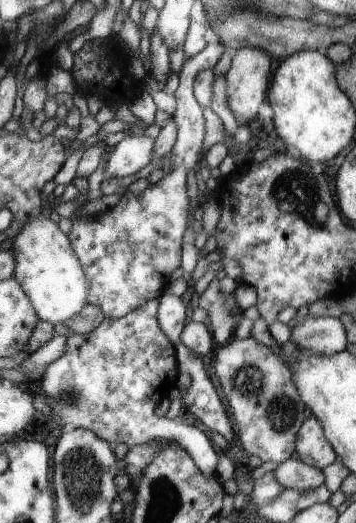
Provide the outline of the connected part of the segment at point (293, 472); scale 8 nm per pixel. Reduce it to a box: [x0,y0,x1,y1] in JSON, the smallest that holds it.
[273,458,325,492]

